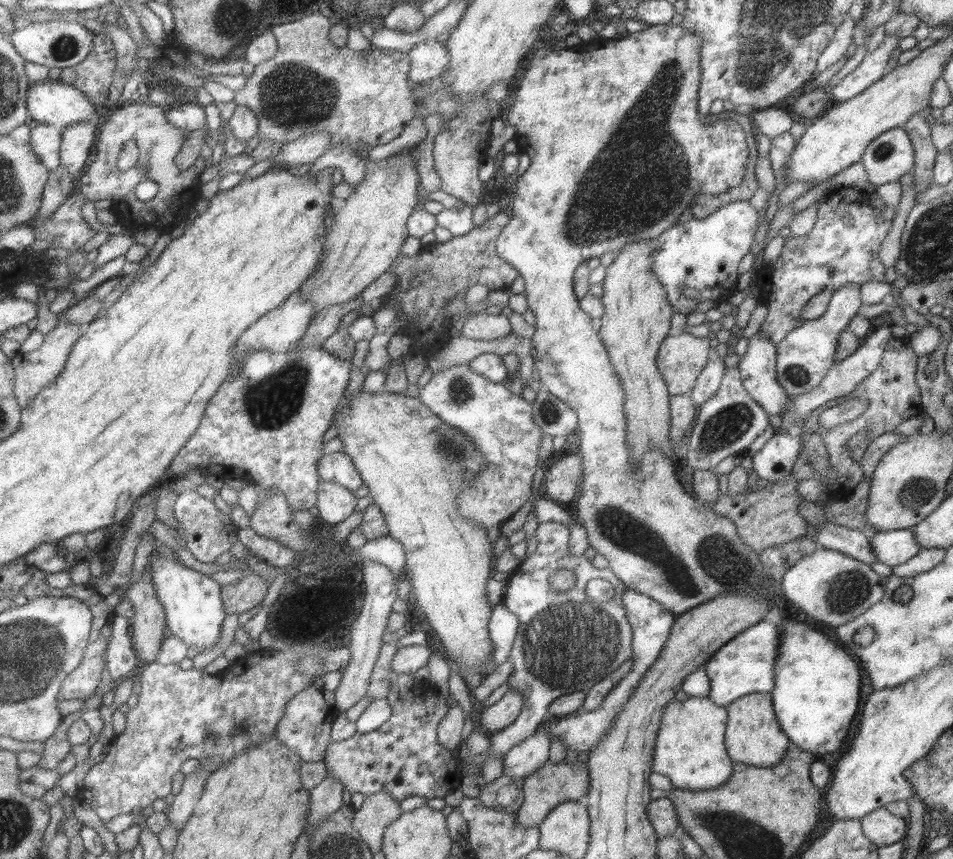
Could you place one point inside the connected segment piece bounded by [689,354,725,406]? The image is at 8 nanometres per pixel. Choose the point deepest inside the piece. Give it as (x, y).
(707, 382)

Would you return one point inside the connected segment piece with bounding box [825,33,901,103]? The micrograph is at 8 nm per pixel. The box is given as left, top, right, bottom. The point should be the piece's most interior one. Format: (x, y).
(874, 65)

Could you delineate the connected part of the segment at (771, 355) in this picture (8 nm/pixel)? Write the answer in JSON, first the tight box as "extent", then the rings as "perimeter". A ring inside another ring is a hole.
{"extent":[738,332,788,415],"perimeter":[[[758,332],[747,338],[747,350],[740,356],[738,371],[745,392],[764,414],[780,415],[788,404],[788,396],[776,380],[776,348]]]}

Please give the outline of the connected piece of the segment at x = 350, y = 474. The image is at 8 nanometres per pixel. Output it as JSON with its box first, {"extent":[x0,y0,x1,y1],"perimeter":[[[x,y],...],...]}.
{"extent":[317,449,362,493],"perimeter":[[[342,449],[319,458],[317,471],[321,480],[346,487],[352,493],[362,484],[357,469]]]}

